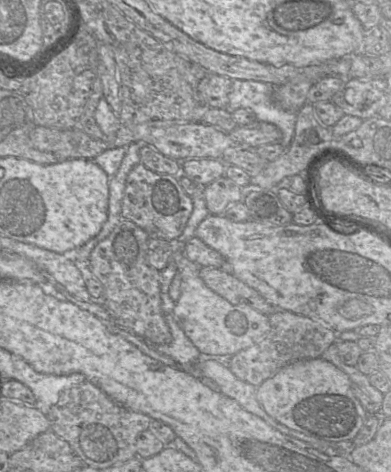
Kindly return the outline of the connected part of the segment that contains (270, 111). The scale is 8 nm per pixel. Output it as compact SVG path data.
M232 80L227 109L251 110L258 121L276 125L282 132L280 144L287 149L293 139L296 114L283 110L273 101L275 86L253 80Z

